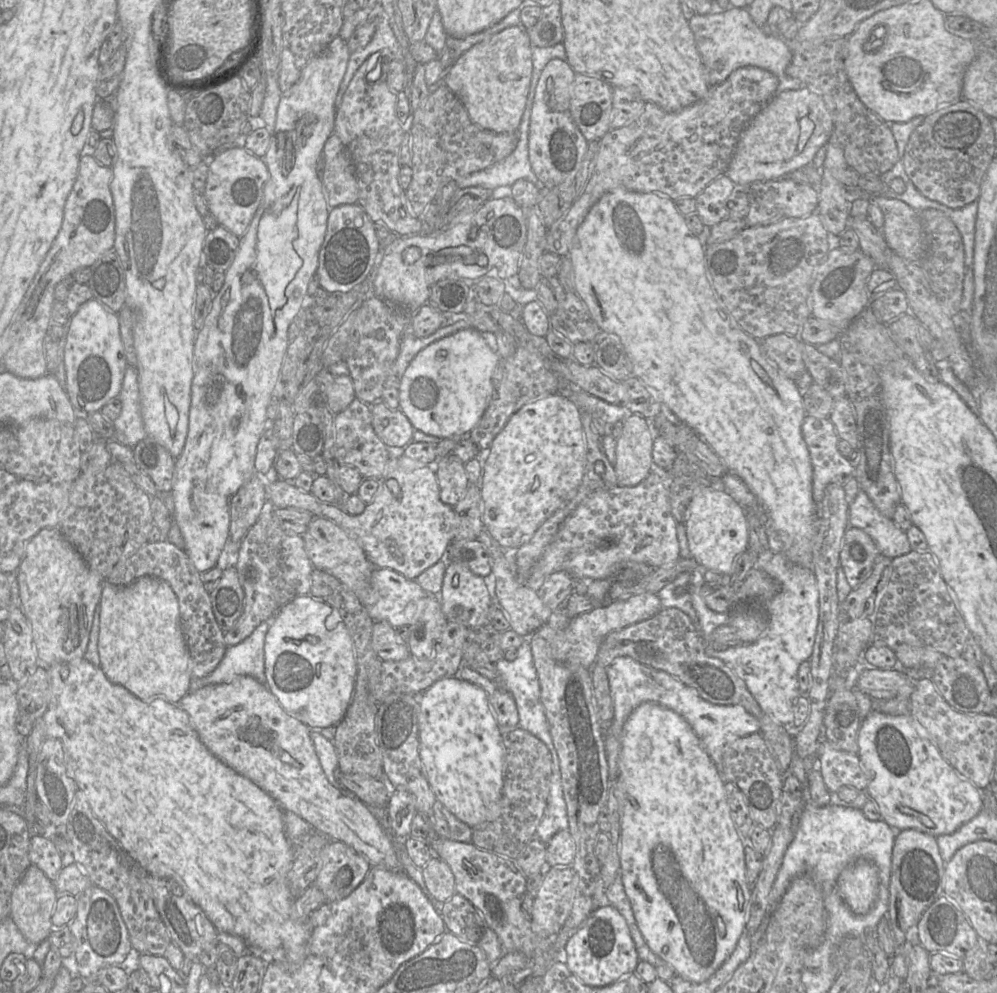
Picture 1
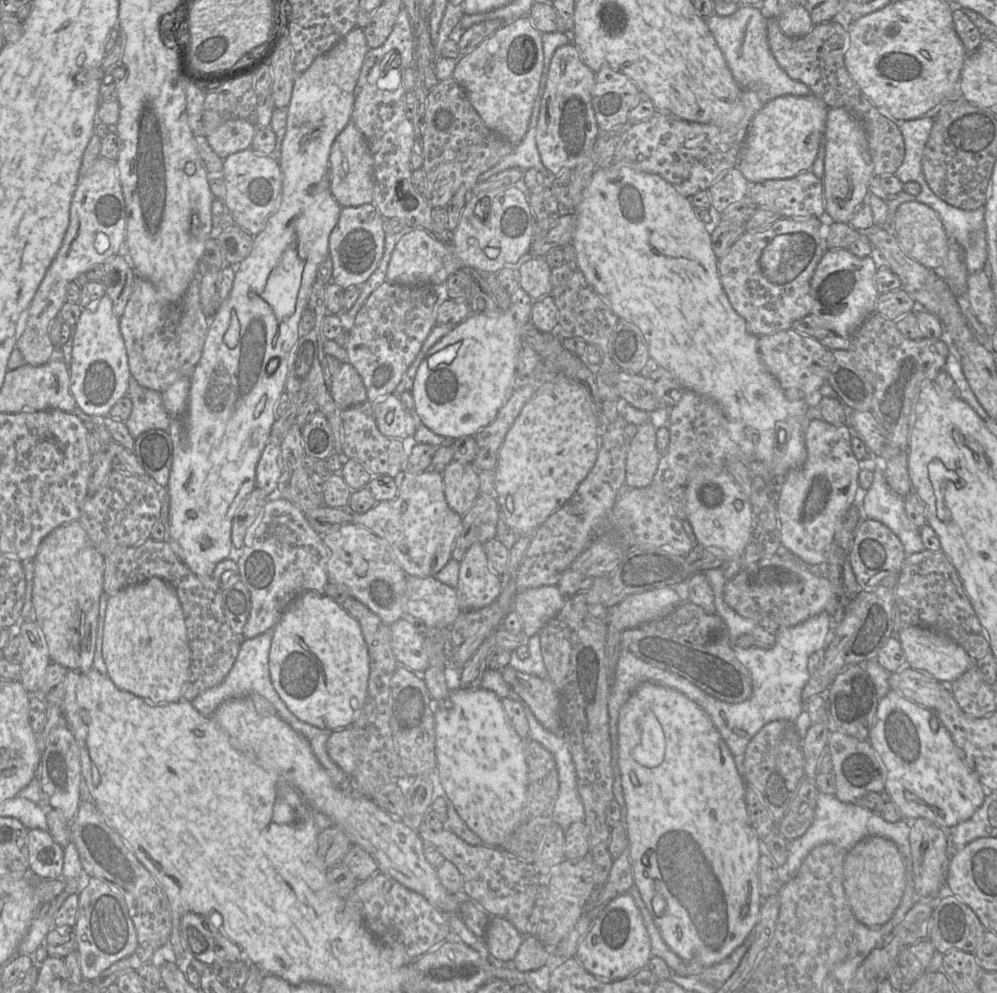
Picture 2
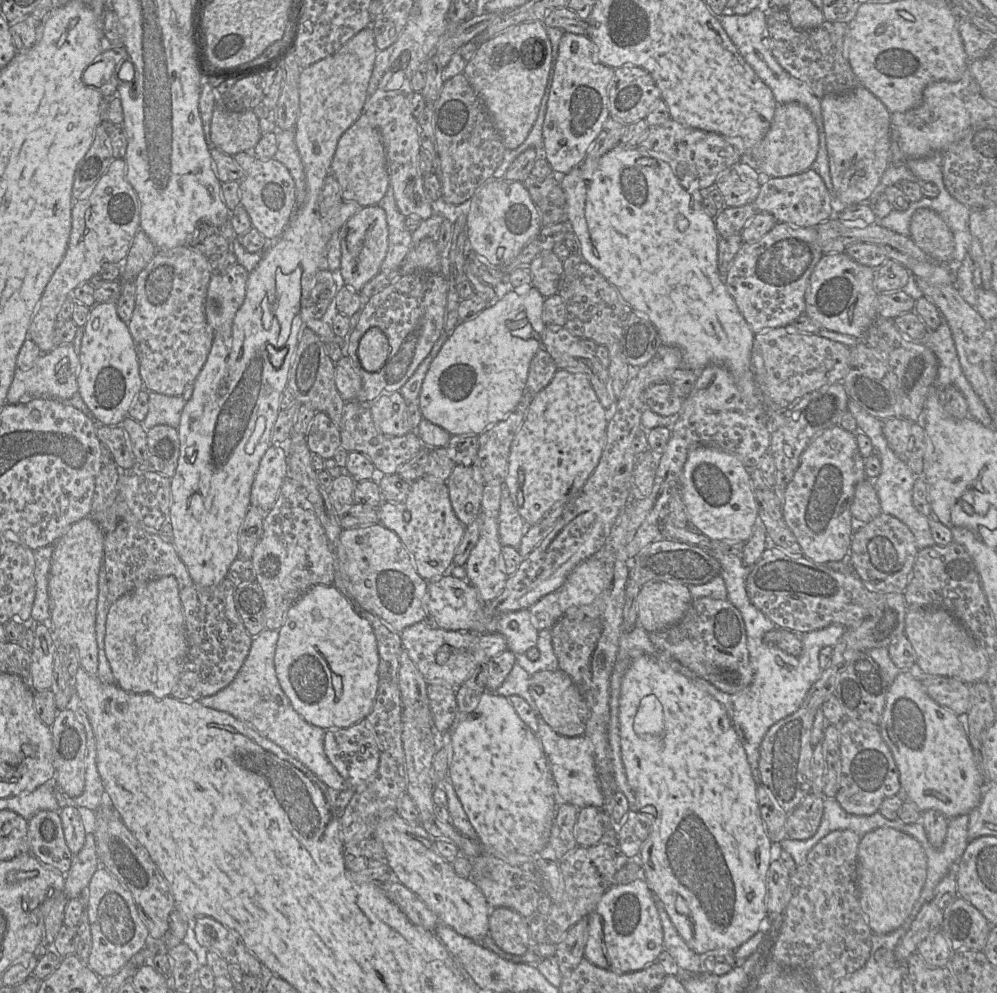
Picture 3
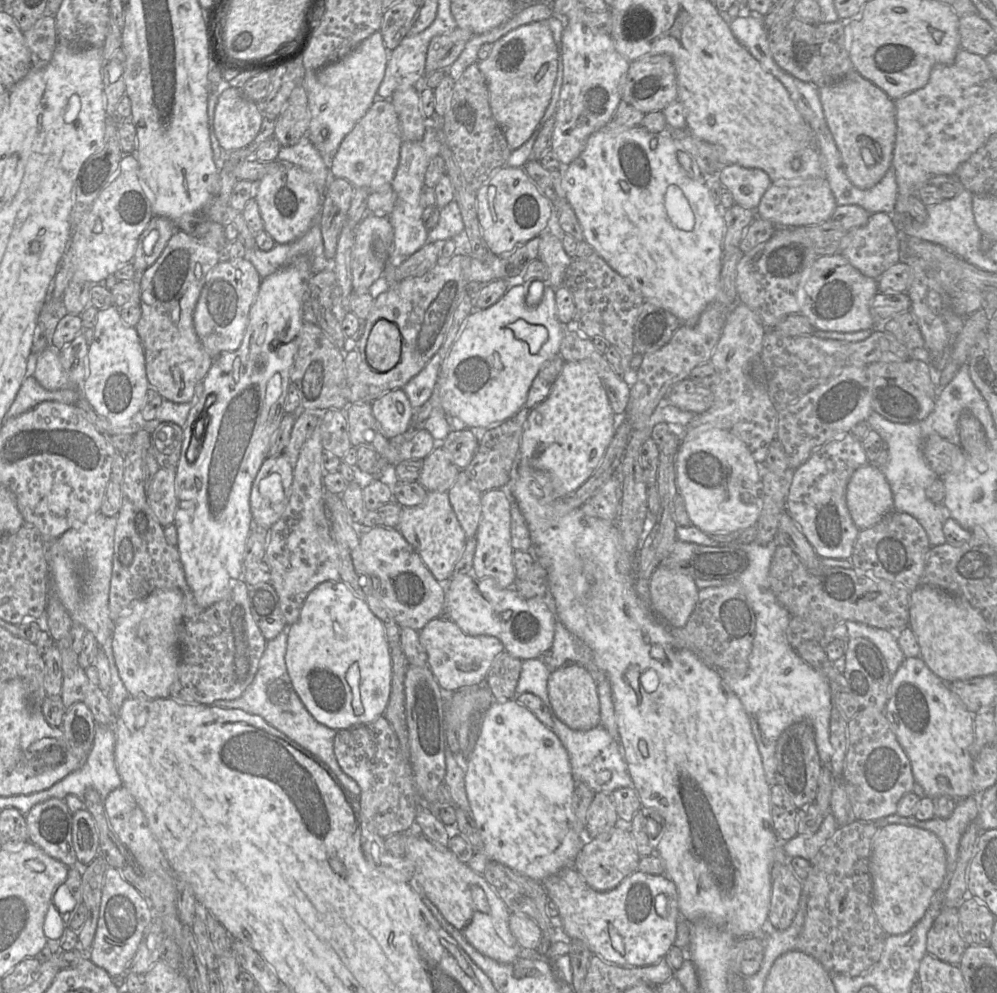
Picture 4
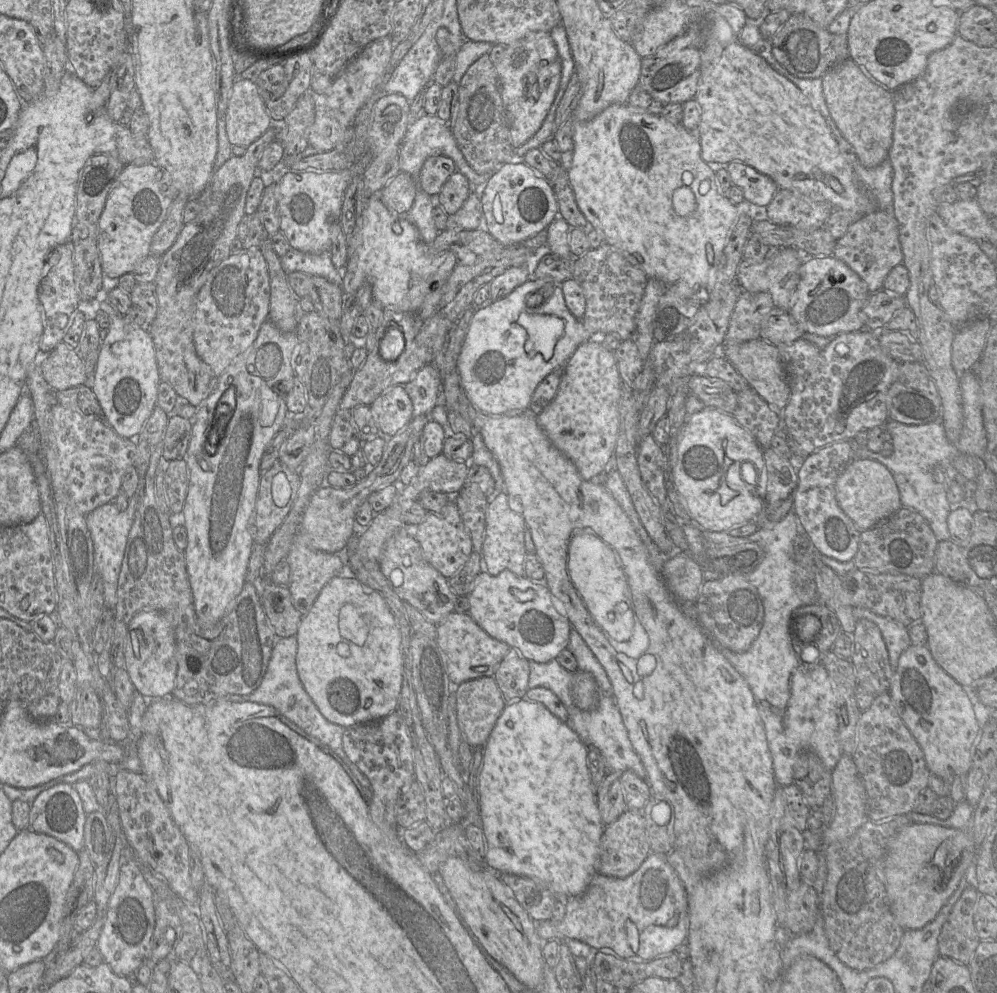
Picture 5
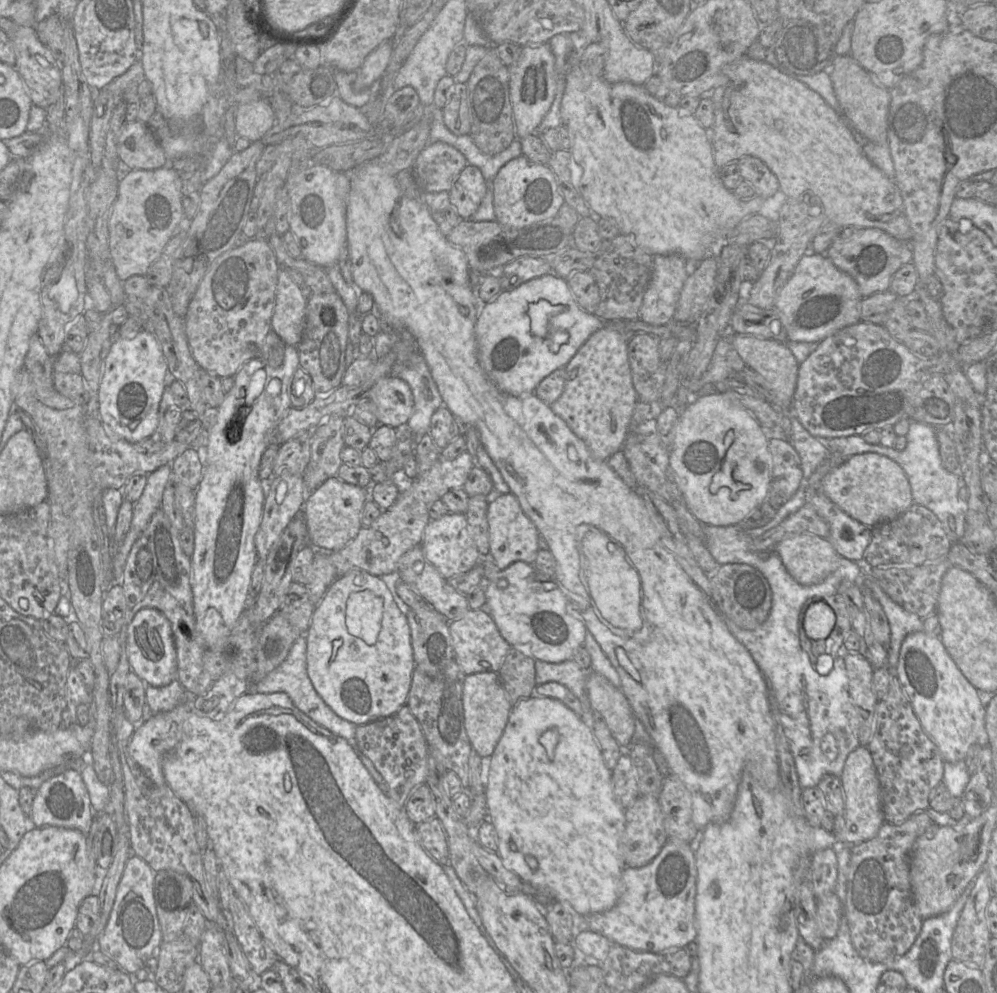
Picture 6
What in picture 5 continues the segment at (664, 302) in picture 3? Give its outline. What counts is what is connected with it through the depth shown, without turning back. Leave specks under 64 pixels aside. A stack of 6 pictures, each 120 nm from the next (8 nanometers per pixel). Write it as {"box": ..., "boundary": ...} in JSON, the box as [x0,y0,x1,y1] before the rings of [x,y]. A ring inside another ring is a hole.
{"box":[568,104,738,293],"boundary":[[[628,104],[611,105],[591,120],[577,122],[573,141],[573,159],[568,175],[576,203],[589,223],[604,234],[607,243],[633,255],[648,278],[658,279],[668,286],[678,281],[684,281],[691,287],[706,288],[708,293],[716,282],[717,265],[738,215],[737,206],[721,194],[716,181],[716,170],[726,167],[728,164],[706,163],[701,156],[701,144],[696,132],[688,131],[681,124],[673,124],[661,115],[653,115]],[[686,171],[693,175],[693,181],[689,186],[685,186],[682,179],[683,173]]]}

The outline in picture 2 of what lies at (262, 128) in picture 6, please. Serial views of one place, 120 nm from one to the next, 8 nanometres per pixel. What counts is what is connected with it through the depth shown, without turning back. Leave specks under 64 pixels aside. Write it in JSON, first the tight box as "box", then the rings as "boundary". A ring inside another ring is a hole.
{"box":[206,119,256,159],"boundary":[[[237,119],[224,122],[206,138],[213,151],[225,159],[229,155],[249,149],[256,127],[248,119]]]}

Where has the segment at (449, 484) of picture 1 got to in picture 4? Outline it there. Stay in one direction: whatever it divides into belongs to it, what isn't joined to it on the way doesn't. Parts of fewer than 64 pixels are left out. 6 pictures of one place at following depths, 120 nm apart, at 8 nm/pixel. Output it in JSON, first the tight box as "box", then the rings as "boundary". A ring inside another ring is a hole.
{"box":[447,470,482,538],"boundary":[[[464,470],[459,471],[447,493],[466,538],[474,538],[481,516],[482,493],[471,483]]]}

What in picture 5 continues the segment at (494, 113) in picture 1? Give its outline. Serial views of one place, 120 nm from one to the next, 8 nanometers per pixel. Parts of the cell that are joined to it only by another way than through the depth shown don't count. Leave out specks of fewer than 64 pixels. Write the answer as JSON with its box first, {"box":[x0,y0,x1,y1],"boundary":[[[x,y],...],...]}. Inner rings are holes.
{"box":[495,32,561,149],"boundary":[[[534,32],[507,45],[501,60],[495,65],[501,96],[510,126],[511,142],[515,149],[526,143],[541,127],[556,97],[561,79],[561,60],[548,32]]]}

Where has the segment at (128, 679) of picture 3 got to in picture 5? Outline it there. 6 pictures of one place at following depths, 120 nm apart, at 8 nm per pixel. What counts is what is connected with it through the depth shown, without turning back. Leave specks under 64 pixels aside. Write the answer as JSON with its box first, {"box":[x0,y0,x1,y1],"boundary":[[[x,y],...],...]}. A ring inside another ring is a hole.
{"box":[125,611,177,698],"boundary":[[[141,611],[129,622],[125,642],[125,669],[145,698],[172,696],[177,675],[176,642],[170,619],[159,611]]]}

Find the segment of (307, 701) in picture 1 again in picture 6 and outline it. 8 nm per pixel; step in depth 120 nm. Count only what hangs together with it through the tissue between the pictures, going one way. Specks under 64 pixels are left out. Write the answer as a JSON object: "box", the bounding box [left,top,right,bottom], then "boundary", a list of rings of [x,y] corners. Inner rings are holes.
{"box":[305,569,415,727],"boundary":[[[360,569],[338,576],[316,605],[305,637],[309,678],[321,698],[341,718],[357,727],[389,717],[406,705],[415,669],[410,627],[382,577]]]}

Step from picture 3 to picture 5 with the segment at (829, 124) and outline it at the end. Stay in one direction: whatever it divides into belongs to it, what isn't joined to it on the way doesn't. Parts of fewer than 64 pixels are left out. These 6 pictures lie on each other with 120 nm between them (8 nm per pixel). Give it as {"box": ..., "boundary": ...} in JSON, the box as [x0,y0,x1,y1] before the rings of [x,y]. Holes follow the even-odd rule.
{"box":[822,58,894,168],"boundary":[[[851,58],[828,71],[822,77],[822,86],[830,116],[842,136],[853,147],[861,165],[874,168],[888,159],[894,124],[892,92],[867,74]]]}

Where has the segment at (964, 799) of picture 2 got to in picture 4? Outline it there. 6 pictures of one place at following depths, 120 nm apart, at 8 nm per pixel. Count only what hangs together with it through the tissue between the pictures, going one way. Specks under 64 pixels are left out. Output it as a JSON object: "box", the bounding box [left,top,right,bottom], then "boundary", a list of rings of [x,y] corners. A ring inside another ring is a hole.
{"box":[884,657,974,800],"boundary":[[[913,657],[905,658],[897,672],[892,675],[889,688],[889,697],[884,710],[885,716],[890,724],[891,730],[895,734],[899,744],[905,751],[907,757],[910,760],[912,774],[916,784],[922,787],[925,796],[935,799],[937,797],[946,795],[956,800],[966,798],[974,794],[973,790],[973,763],[971,759],[971,747],[974,743],[974,713],[969,712],[961,703],[959,698],[953,694],[947,683],[937,677],[925,664],[922,658]]]}

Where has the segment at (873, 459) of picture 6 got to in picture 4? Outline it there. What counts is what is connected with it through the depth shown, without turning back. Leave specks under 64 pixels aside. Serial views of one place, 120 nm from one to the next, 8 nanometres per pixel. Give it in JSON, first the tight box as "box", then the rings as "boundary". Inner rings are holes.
{"box":[846,463,894,530],"boundary":[[[867,463],[855,470],[847,485],[846,504],[853,522],[860,530],[876,525],[894,511],[891,487],[879,467]]]}

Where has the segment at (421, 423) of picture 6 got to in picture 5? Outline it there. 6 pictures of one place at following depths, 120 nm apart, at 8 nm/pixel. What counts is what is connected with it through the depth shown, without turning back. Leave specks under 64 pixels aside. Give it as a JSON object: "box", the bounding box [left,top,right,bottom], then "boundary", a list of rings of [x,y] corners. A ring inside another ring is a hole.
{"box":[404,362,441,416],"boundary":[[[434,362],[423,366],[404,388],[413,404],[413,416],[429,415],[441,400],[441,375]]]}

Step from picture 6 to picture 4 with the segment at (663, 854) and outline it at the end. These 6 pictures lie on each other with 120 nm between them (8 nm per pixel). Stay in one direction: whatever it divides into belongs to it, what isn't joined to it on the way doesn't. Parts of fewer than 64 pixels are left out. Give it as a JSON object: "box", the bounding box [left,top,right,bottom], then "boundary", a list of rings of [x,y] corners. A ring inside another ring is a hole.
{"box":[542,867,681,967],"boundary":[[[568,867],[547,877],[542,882],[549,900],[553,901],[559,911],[563,931],[571,940],[585,944],[591,954],[604,961],[623,967],[642,967],[662,960],[677,936],[677,923],[681,918],[678,908],[678,893],[675,884],[666,875],[648,874],[635,871],[625,878],[616,888],[598,892],[588,886],[584,878],[574,867]],[[660,895],[667,897],[670,912],[661,916],[656,909],[656,900]]]}

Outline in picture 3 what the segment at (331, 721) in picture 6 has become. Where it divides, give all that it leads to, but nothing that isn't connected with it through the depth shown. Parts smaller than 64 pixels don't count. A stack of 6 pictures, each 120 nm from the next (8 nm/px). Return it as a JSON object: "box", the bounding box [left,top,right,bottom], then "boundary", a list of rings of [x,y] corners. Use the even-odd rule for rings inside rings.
{"box":[199,629,350,791],"boundary":[[[265,629],[253,637],[249,653],[233,681],[216,694],[204,697],[199,702],[206,707],[227,712],[251,725],[297,760],[320,787],[344,791],[350,786],[330,763],[324,750],[325,733],[339,728],[322,729],[312,725],[294,710],[276,675],[274,656],[278,638],[279,631],[276,629]]]}

